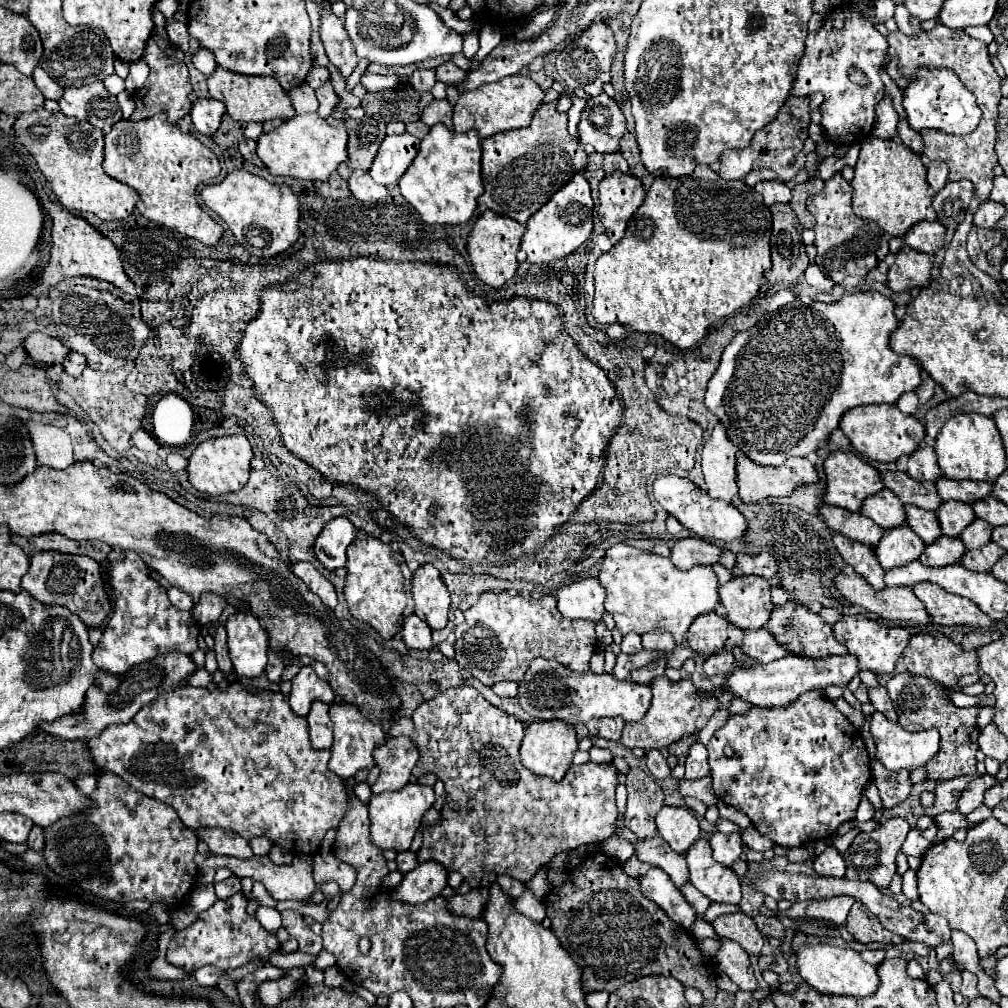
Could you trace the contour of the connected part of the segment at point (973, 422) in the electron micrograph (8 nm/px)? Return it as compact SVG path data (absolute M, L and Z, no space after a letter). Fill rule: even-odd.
M961 414L947 420L935 440L935 452L943 476L953 480L985 480L993 482L1005 470L1005 452L993 418L981 414Z

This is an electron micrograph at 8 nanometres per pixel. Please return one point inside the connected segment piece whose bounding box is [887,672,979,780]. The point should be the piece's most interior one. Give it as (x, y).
(921, 704)

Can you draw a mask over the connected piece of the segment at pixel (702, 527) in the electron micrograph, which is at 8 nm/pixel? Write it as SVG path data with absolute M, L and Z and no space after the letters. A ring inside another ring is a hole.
M659 476L653 482L653 494L657 502L671 514L675 516L687 530L695 532L701 538L713 538L713 540L723 540L731 542L739 536L745 534L747 522L739 510L731 508L715 508L715 502L707 502L707 494L699 494L699 488L689 480L689 478L679 478L679 476Z

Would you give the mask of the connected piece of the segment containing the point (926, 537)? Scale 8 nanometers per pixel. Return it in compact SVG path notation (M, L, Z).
M905 506L905 522L925 544L931 544L937 536L941 536L935 512L921 510L917 506Z

